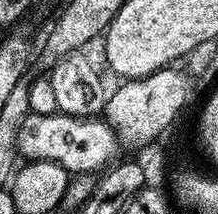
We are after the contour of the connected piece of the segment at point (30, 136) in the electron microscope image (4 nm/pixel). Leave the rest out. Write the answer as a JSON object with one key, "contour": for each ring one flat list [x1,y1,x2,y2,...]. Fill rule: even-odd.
{"contour":[[54,111,45,116,29,114,18,134,17,146,25,161,49,160,58,162,70,174,88,174,84,172,99,173,117,159,118,137,107,119,68,116]]}

